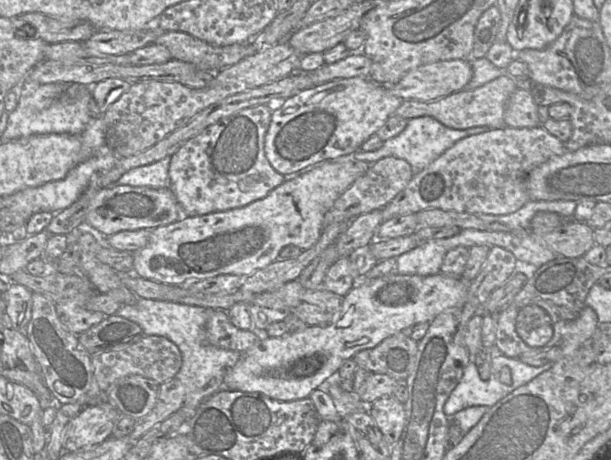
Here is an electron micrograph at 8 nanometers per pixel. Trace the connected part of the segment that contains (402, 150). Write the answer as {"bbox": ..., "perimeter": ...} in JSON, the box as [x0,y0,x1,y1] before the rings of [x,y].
{"bbox":[353,116,489,175],"perimeter":[[[421,116],[409,119],[405,129],[397,136],[383,142],[381,148],[375,151],[357,150],[353,153],[354,157],[361,161],[373,164],[385,157],[396,157],[406,160],[411,168],[413,175],[425,169],[431,162],[437,159],[447,149],[452,147],[457,141],[465,137],[486,132],[489,129],[485,126],[478,126],[468,129],[452,129],[430,116]]]}

